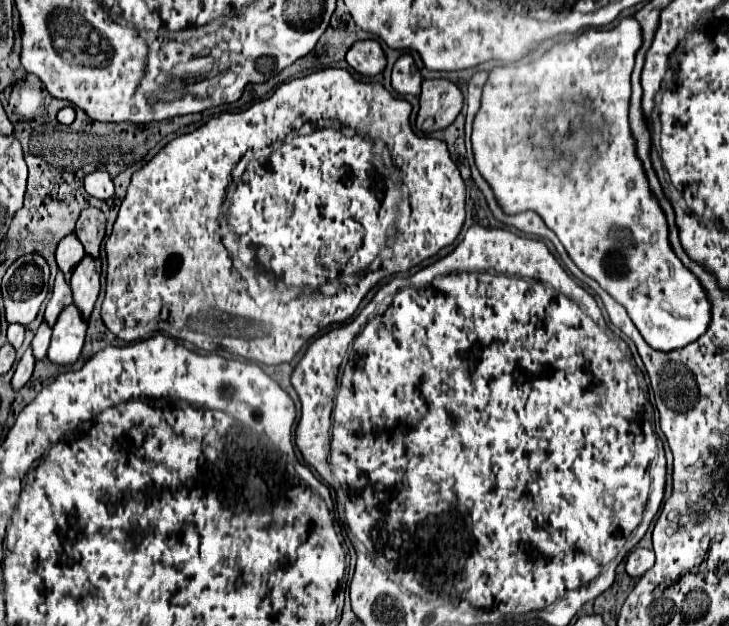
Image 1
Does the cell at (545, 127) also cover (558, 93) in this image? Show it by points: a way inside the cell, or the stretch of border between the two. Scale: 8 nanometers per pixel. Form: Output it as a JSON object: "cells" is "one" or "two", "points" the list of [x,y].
{"cells":"one","points":[[552,110]]}

